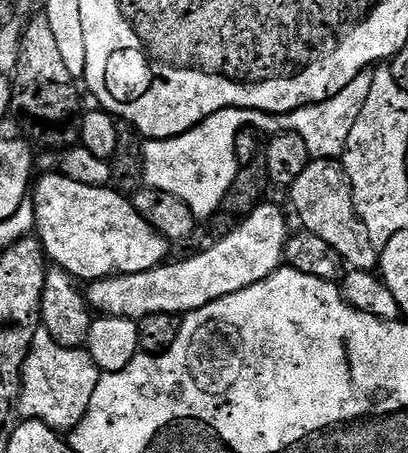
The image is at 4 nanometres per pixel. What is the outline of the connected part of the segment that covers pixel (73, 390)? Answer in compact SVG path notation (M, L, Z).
M38 330L24 363L19 415L24 420L42 422L57 434L71 433L82 422L86 410L90 410L90 398L94 398L101 375L100 367L84 348L58 346L48 332Z

